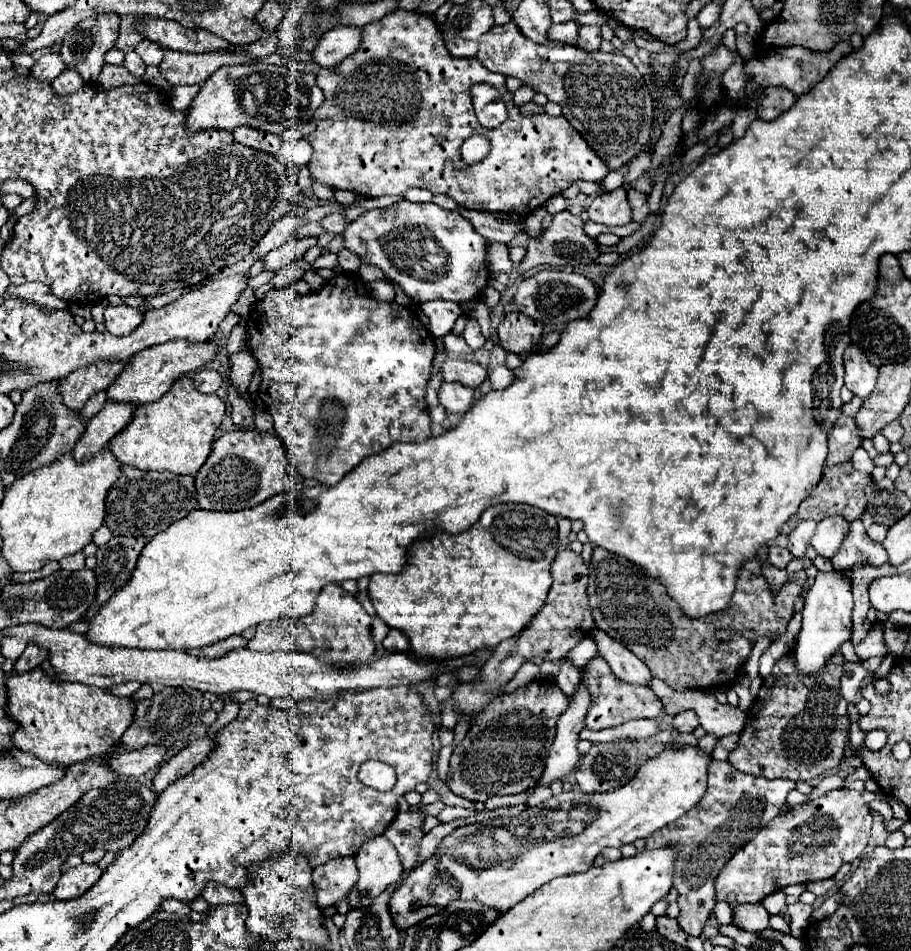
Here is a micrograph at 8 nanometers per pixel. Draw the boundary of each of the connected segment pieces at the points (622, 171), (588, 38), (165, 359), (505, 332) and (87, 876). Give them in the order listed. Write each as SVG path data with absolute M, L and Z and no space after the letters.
M626 164L624 168L618 168L616 172L608 172L608 176L606 176L606 178L604 178L604 182L602 182L604 190L614 190L614 188L622 186L622 184L624 184L624 180L626 180L628 168L630 168L630 164Z
M582 26L580 28L580 38L578 38L578 46L586 52L598 52L602 44L602 36L600 36L600 26Z
M172 340L160 346L152 346L148 350L136 352L130 362L124 366L120 376L112 382L112 386L106 388L106 400L120 402L120 404L132 404L140 406L146 402L158 400L182 374L200 370L206 362L210 362L216 354L216 346L210 342L202 344L190 344L186 340Z
M512 312L500 322L498 338L506 350L522 354L532 350L540 342L542 328L544 326L538 320L532 320L530 316L524 316L520 312Z
M80 864L76 868L68 868L58 886L56 886L56 900L70 900L84 894L98 878L102 876L102 868L98 864Z

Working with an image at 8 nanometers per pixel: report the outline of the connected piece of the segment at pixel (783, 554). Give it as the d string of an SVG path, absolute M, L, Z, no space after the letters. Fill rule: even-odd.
M772 544L770 552L768 552L768 560L772 566L776 566L778 569L785 569L790 561L794 559L794 556L787 548L780 548L776 544Z

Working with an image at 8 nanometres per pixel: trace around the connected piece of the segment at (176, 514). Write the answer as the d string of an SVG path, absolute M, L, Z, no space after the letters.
M124 466L120 478L106 496L106 516L104 526L116 536L156 536L172 522L184 518L196 508L196 488L194 476L176 476L174 472L146 472L138 468Z

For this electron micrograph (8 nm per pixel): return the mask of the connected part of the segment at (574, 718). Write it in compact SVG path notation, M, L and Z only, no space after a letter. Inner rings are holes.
M582 682L578 684L576 692L568 698L566 712L560 714L558 718L556 738L548 752L544 774L532 790L550 788L554 780L564 780L572 770L576 770L580 762L578 742L580 742L580 732L584 728L584 716L588 712L588 704L590 704L590 692Z

